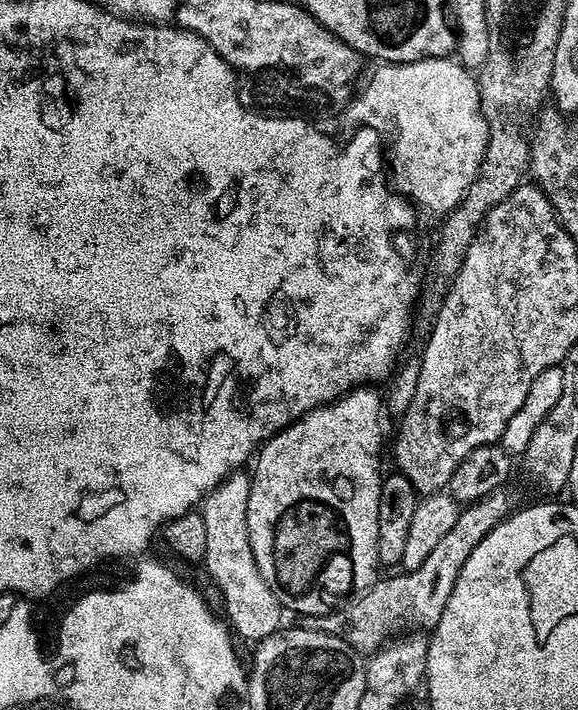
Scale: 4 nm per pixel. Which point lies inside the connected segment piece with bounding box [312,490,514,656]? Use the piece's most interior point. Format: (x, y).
(415, 600)

